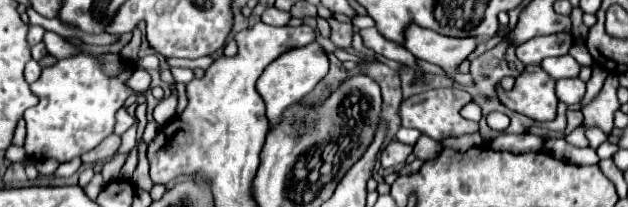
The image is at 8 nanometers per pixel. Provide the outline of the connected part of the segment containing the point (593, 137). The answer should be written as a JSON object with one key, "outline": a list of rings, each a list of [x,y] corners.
{"outline":[[[588,129],[586,131],[586,137],[588,137],[588,143],[590,143],[590,147],[592,149],[598,149],[602,143],[606,143],[608,141],[608,135],[602,131],[602,129]]]}

